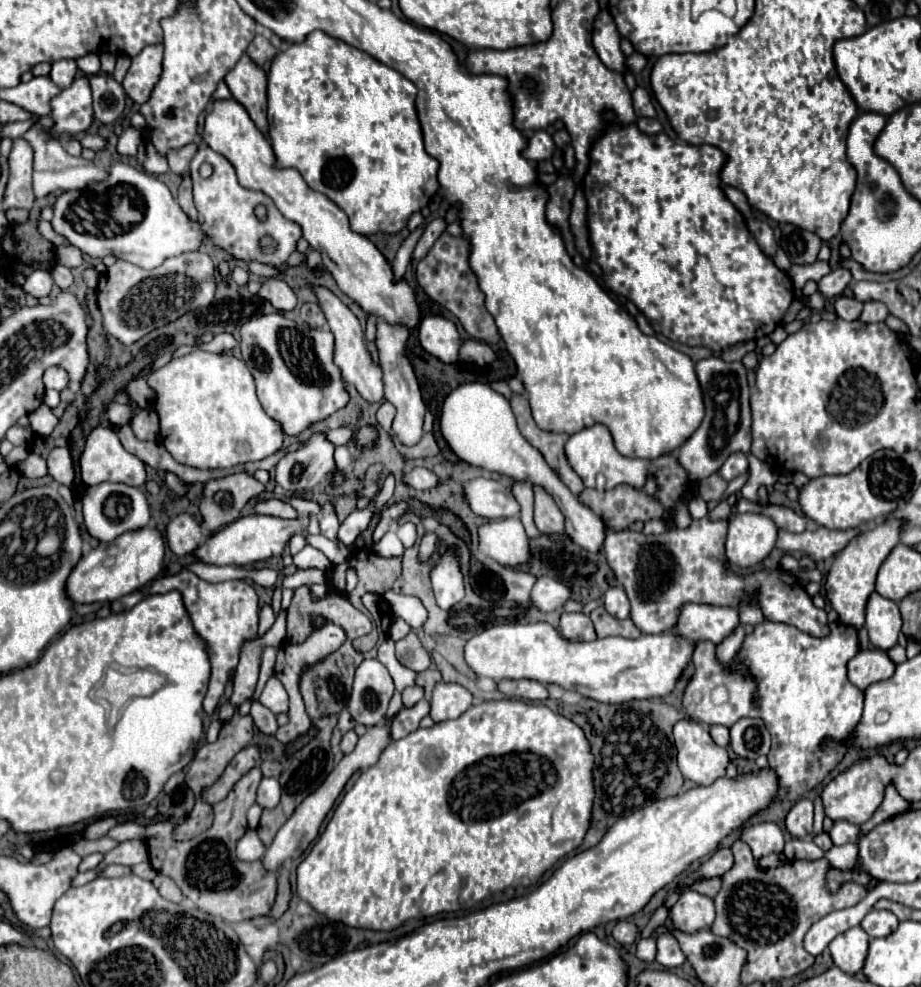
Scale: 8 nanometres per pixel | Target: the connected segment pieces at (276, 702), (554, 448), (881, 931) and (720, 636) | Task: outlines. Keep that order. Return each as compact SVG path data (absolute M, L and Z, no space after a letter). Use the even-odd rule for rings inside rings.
M275 676L269 678L269 682L261 694L261 704L267 706L273 714L287 712L287 692Z
M513 394L511 396L511 408L515 412L519 430L527 438L527 442L543 454L545 462L561 478L561 482L573 494L579 494L585 486L583 486L581 478L577 478L577 474L571 470L571 466L569 466L569 462L565 458L565 452L563 452L563 446L565 446L569 436L567 434L555 434L555 432L541 430L533 422L533 416L531 416L531 410L529 410L529 402L527 402L525 394Z
M871 910L859 924L871 938L877 936L889 936L893 930L897 930L899 920L889 910Z
M687 604L681 610L677 628L673 632L693 642L711 640L715 644L721 644L739 624L739 610L723 606Z

